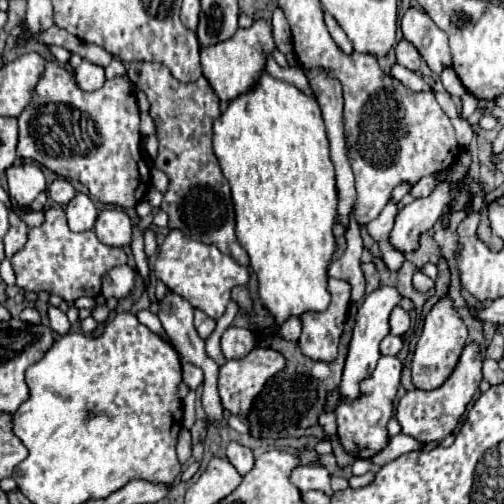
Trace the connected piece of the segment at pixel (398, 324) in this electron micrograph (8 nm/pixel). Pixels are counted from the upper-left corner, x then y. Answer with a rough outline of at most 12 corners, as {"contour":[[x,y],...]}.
{"contour":[[402,306],[390,314],[390,334],[410,328],[410,314]]}

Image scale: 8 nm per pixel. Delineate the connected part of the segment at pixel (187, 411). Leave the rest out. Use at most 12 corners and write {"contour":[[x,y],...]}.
{"contour":[[189,390],[183,400],[182,425],[187,430],[196,421],[195,391]]}

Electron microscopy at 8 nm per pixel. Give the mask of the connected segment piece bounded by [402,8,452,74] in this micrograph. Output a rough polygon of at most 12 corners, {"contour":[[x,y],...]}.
{"contour":[[410,8],[402,34],[432,72],[452,68],[448,36]]}

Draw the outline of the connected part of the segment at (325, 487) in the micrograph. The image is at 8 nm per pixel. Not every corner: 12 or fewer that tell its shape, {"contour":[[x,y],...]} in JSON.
{"contour":[[300,466],[292,482],[302,490],[332,496],[330,472],[322,466]]}

